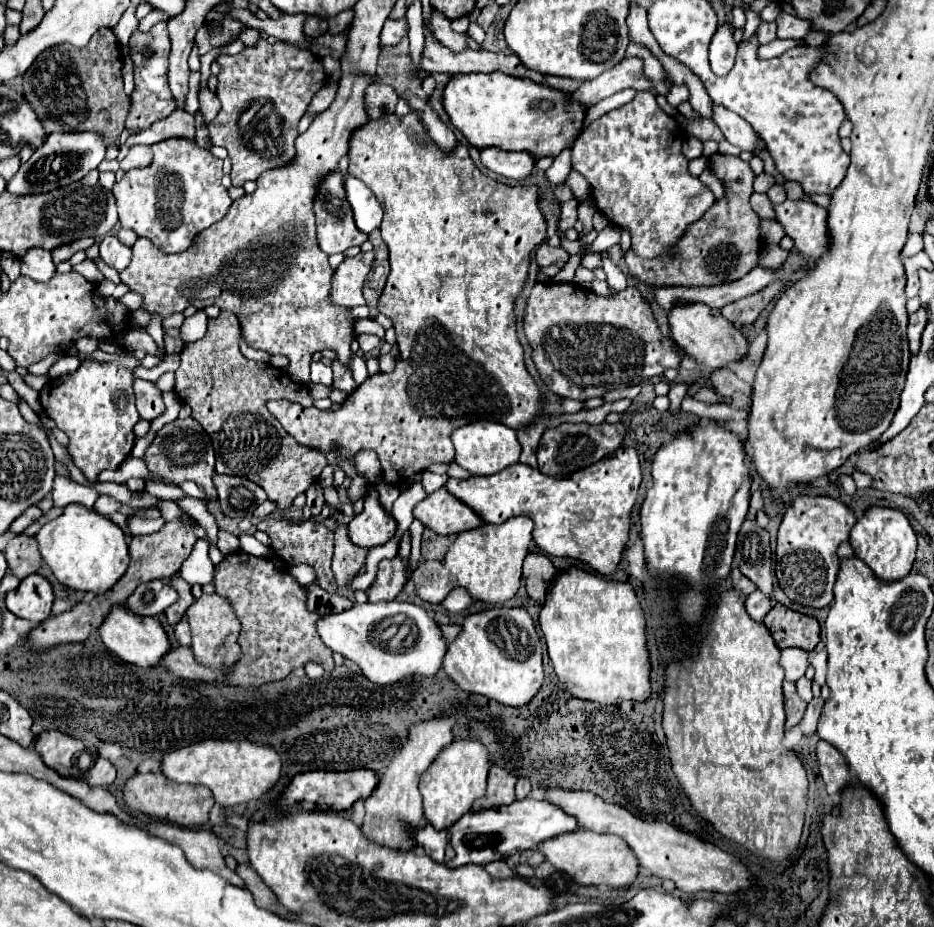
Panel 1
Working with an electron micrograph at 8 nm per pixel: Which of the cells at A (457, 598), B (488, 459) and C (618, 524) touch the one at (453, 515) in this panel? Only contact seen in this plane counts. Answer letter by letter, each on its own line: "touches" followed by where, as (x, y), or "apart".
A: apart
B: apart
C: touches (464, 503)

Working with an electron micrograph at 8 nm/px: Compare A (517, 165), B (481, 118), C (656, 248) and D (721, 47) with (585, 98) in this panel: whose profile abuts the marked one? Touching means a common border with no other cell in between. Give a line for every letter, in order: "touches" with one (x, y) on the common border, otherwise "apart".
A: apart
B: touches (576, 102)
C: touches (645, 89)
D: apart

